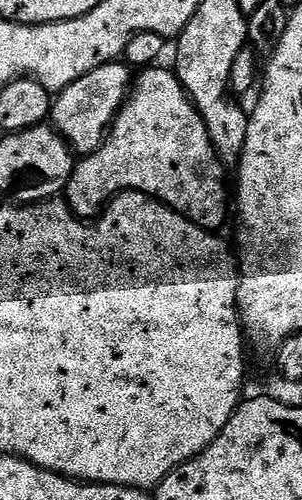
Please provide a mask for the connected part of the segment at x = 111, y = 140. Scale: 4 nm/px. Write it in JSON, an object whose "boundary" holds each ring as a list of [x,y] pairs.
{"boundary":[[[149,66],[135,77],[128,99],[124,101],[116,121],[108,129],[108,135],[101,142],[100,149],[83,157],[73,167],[66,189],[67,206],[77,220],[88,222],[101,215],[102,209],[112,197],[121,192],[141,192],[153,196],[155,200],[161,200],[167,208],[173,208],[199,228],[216,232],[223,226],[228,212],[230,216],[230,194],[224,190],[225,167],[211,146],[200,111],[192,105],[175,71],[168,69],[167,72],[160,67]]]}

